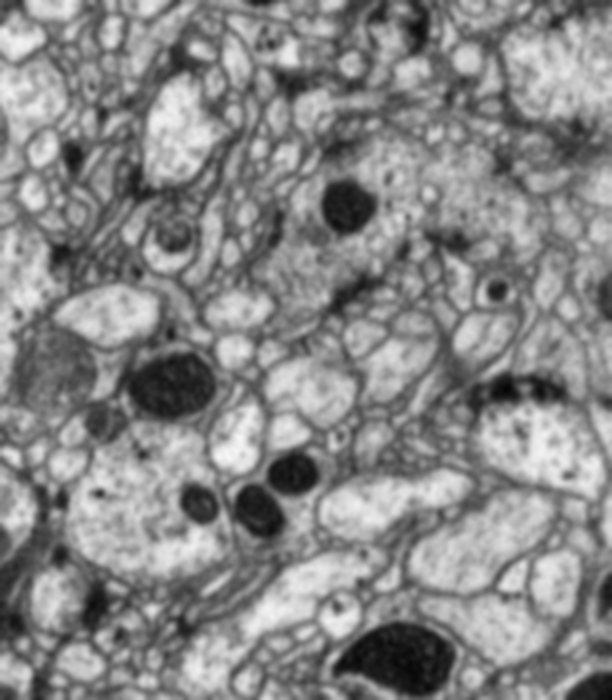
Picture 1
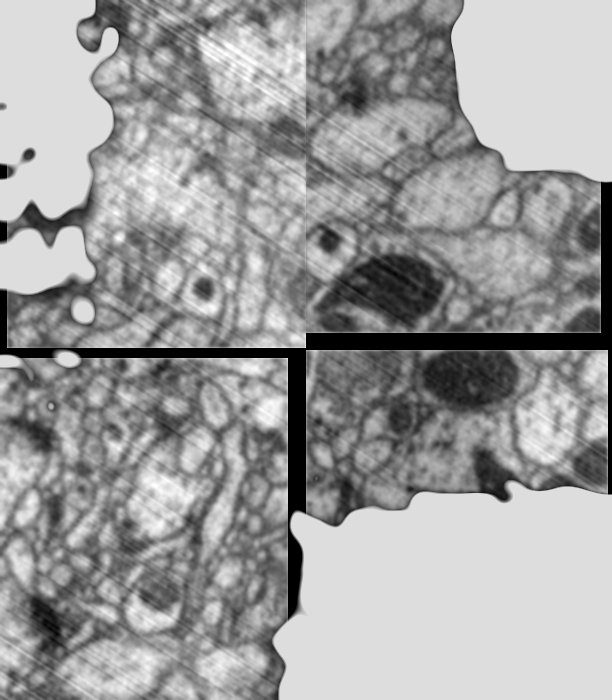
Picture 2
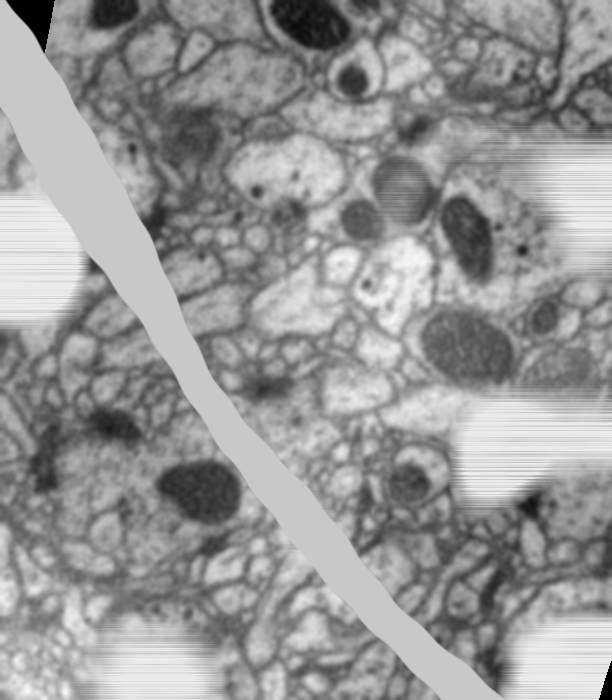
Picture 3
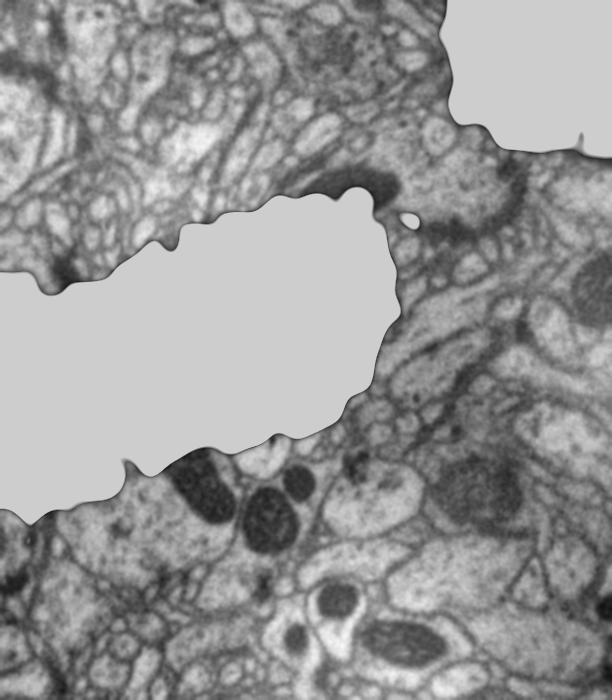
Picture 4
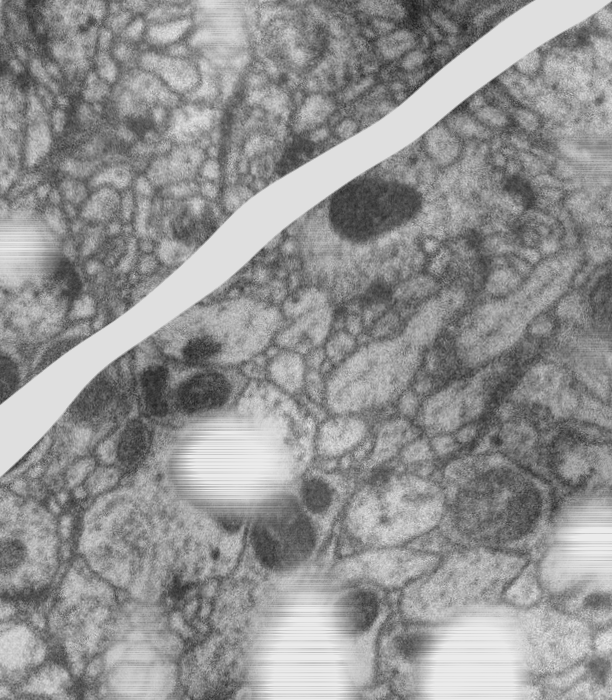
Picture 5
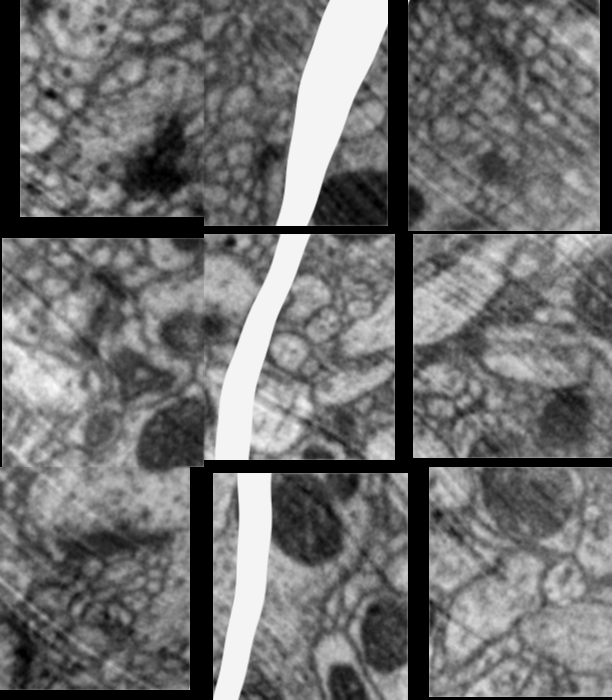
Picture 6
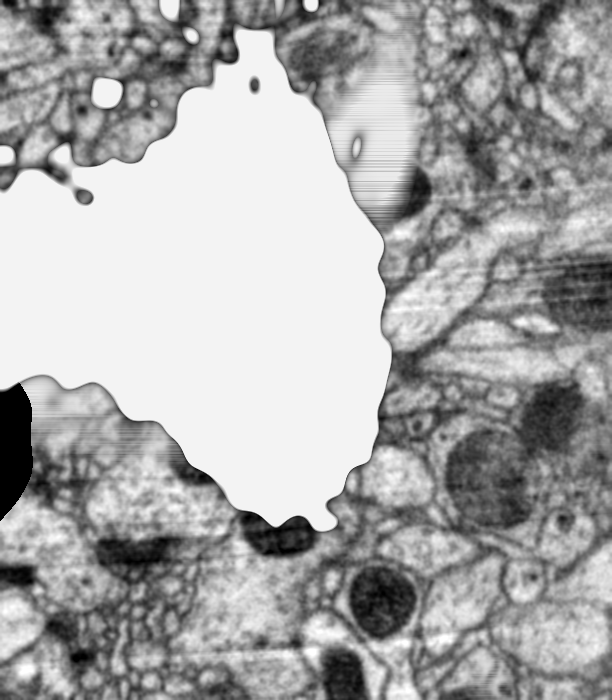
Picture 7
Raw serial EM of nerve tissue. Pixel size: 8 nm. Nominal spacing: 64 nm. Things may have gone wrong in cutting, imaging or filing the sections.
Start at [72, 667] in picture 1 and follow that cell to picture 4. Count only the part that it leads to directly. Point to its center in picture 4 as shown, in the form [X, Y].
[107, 673]

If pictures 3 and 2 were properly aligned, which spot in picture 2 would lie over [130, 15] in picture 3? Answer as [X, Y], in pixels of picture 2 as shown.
[578, 229]

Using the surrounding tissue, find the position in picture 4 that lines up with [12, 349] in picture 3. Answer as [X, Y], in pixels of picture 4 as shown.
[572, 288]

